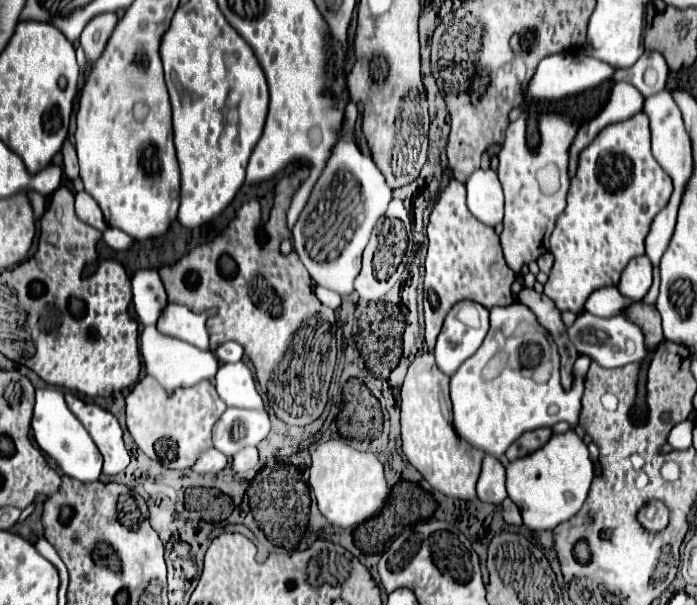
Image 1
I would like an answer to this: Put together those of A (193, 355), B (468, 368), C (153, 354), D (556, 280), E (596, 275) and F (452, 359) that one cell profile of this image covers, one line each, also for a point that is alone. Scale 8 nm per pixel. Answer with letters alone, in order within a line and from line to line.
A C
B
D E
F

